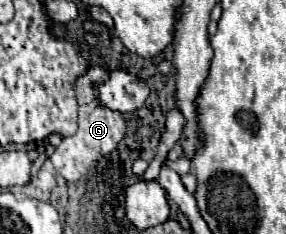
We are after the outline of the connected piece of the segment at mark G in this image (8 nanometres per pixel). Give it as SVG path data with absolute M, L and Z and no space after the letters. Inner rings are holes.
M92 67L86 75L78 77L74 81L76 89L76 101L78 101L78 131L74 137L62 139L62 143L56 147L54 155L50 157L54 169L66 179L66 181L78 181L82 175L88 173L92 165L96 165L104 155L112 153L118 145L118 141L124 137L126 131L126 119L110 109L104 109L96 101L96 89L92 87L94 81L104 81L108 77L108 71L102 67Z

